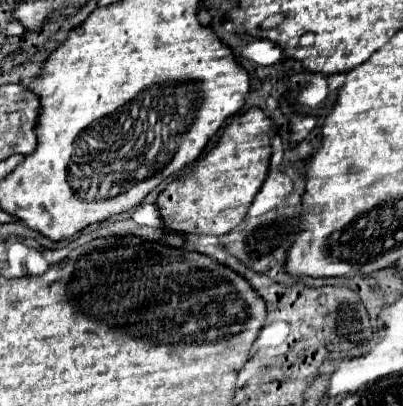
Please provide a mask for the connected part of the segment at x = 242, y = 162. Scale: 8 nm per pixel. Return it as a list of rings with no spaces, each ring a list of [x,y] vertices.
[[[257,107],[235,117],[219,139],[221,143],[211,149],[193,171],[173,179],[157,197],[167,229],[217,237],[233,231],[245,219],[257,191],[265,181],[269,159],[273,155],[271,141],[275,135],[277,127]]]

